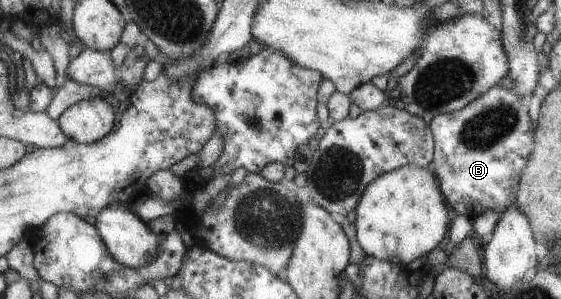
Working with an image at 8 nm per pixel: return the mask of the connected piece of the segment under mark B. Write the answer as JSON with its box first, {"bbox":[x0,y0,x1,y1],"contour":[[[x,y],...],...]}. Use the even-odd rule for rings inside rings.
{"bbox":[428,86,534,219],"contour":[[[492,86],[482,96],[472,100],[459,111],[446,112],[435,116],[429,123],[434,135],[434,156],[428,169],[439,178],[439,188],[443,191],[454,214],[468,215],[471,219],[483,211],[494,210],[499,215],[510,205],[508,195],[516,193],[520,175],[526,167],[526,157],[530,155],[534,124],[531,123],[522,98],[512,90]]]}

